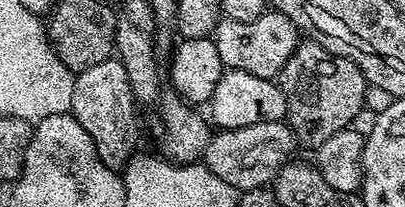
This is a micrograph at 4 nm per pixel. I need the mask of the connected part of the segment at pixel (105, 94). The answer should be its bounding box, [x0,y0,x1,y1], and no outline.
[70,59,139,170]

